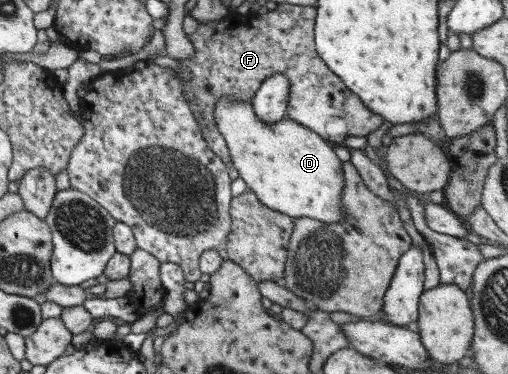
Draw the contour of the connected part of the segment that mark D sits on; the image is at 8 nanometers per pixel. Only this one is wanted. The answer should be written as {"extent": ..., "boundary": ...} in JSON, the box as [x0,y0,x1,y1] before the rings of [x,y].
{"extent":[214,97,346,224],"boundary":[[[222,97],[217,102],[214,117],[216,117],[216,127],[229,150],[234,176],[242,178],[248,190],[257,194],[260,202],[294,219],[308,217],[330,224],[345,219],[345,207],[341,205],[341,194],[346,182],[342,173],[343,162],[334,153],[331,144],[322,140],[312,130],[300,126],[298,122],[292,122],[290,118],[285,118],[276,124],[260,122],[254,114],[251,101]]]}

